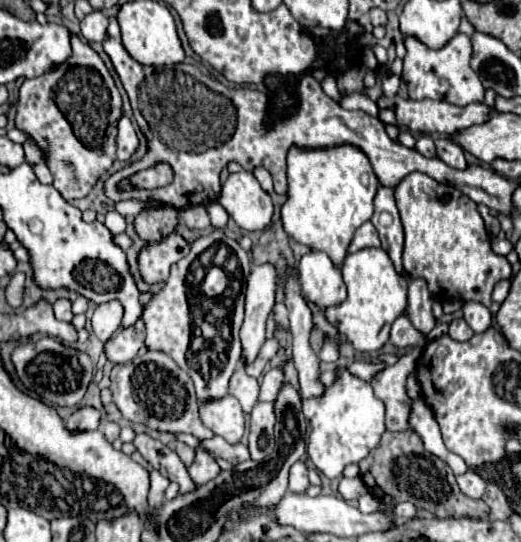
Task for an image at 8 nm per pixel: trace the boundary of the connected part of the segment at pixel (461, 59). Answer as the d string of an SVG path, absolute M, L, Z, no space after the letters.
M456 33L444 47L430 49L420 39L406 35L406 57L404 57L404 73L402 81L408 87L408 97L414 101L420 99L442 99L448 103L454 103L458 107L464 107L474 101L484 101L484 87L480 83L480 77L470 67L470 37L464 33Z

